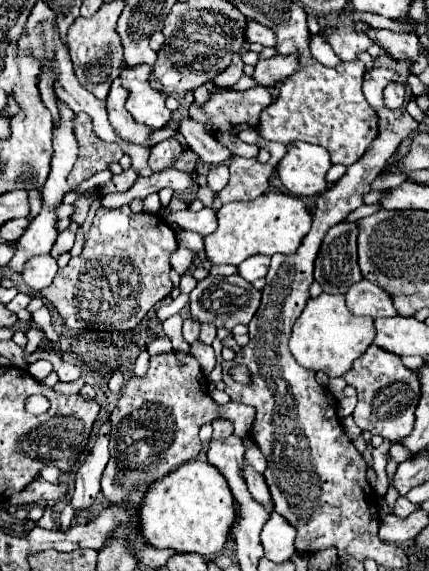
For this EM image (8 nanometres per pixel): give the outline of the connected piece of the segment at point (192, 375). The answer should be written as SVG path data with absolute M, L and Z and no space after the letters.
M170 350L152 356L146 376L132 376L126 380L124 388L120 390L118 404L110 414L112 458L102 474L102 494L110 502L120 502L120 498L124 498L124 494L128 494L132 488L132 482L140 482L140 490L136 490L136 506L132 508L132 526L128 526L128 536L132 538L134 546L146 548L140 534L136 534L136 510L140 508L138 502L144 498L144 490L148 490L154 480L166 476L180 464L186 464L200 454L198 430L204 424L222 418L232 422L234 436L246 438L250 434L254 414L256 412L252 406L246 404L216 404L208 396L208 382L198 360L188 352Z

